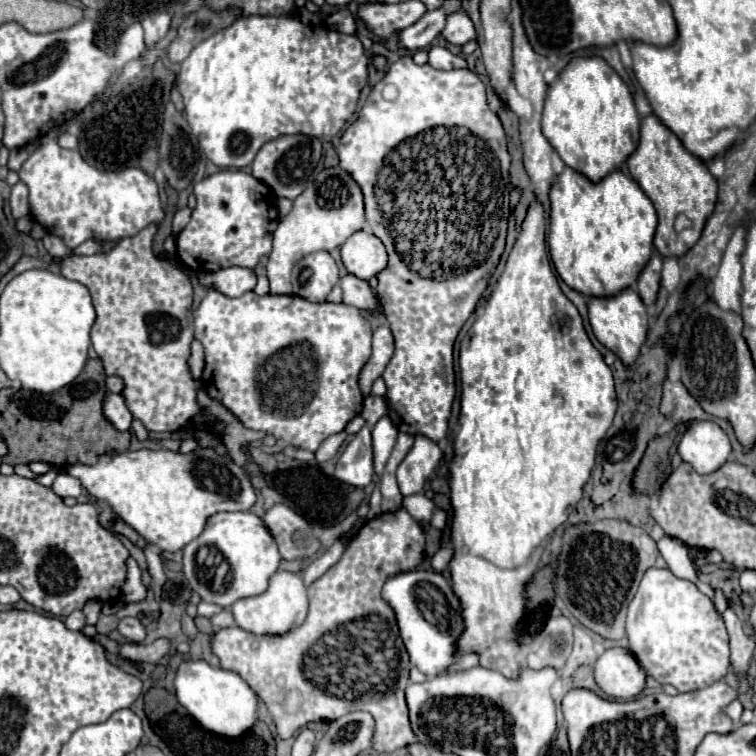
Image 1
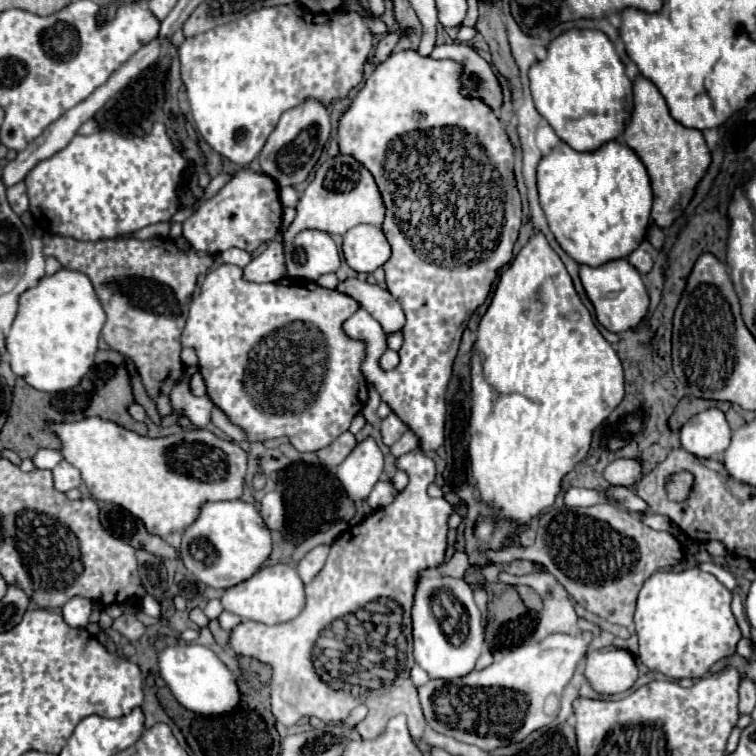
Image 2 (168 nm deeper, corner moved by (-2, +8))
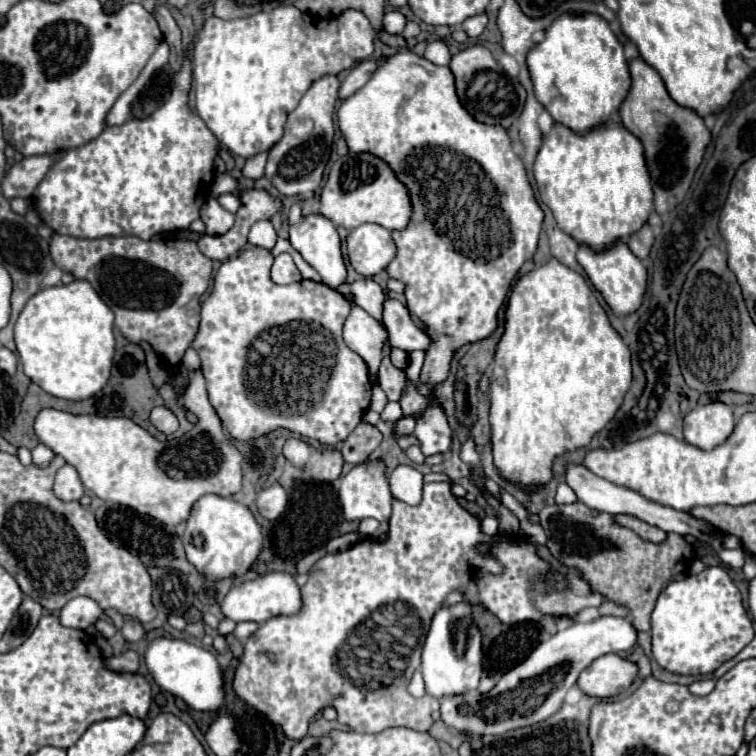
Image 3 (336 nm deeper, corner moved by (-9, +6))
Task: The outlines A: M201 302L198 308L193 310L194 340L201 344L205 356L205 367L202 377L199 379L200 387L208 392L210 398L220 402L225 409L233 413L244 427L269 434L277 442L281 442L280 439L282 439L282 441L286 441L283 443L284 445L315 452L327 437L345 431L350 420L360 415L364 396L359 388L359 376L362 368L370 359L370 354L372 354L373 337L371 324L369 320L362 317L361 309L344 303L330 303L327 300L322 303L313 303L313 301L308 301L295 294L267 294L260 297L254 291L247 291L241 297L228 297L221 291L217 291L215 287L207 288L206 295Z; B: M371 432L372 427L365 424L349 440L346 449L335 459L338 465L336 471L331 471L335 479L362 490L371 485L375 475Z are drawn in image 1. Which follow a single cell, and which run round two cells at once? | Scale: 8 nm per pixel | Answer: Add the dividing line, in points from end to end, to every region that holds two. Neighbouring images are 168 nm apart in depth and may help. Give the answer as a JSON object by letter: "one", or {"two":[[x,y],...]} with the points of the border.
{"A":"one","B":"one"}

